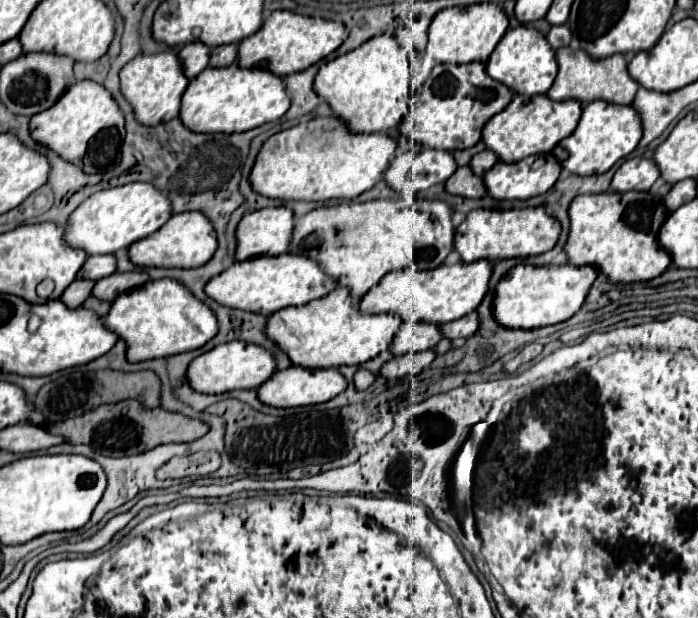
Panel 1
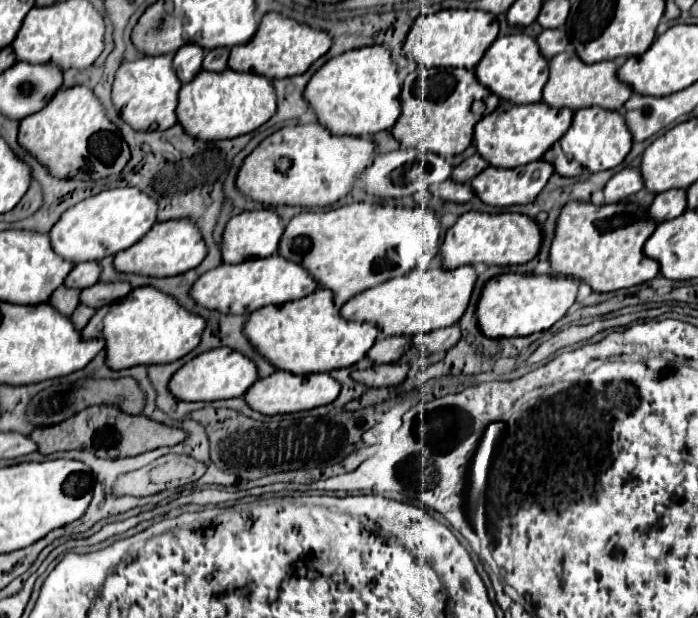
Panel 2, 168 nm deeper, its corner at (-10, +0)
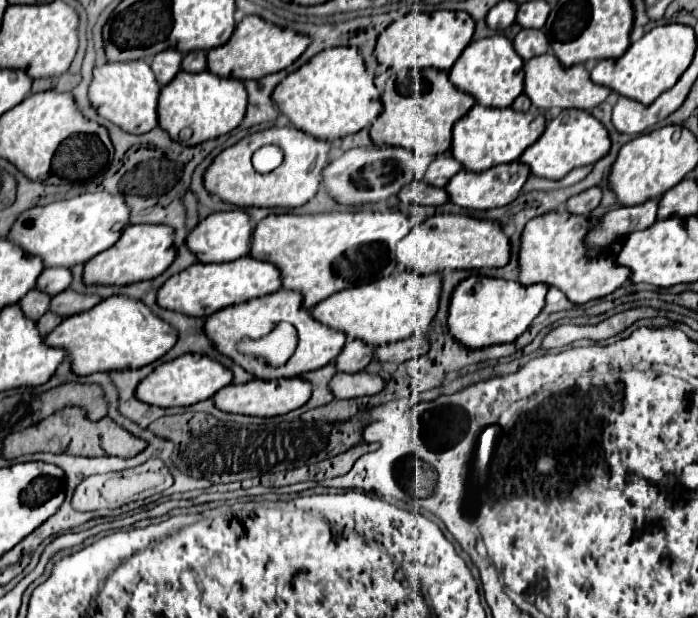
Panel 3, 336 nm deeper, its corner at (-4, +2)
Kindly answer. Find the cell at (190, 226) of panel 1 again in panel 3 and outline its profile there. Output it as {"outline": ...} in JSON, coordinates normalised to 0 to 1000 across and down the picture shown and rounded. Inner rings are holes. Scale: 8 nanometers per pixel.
{"outline":[[[186,364],[163,403],[152,403],[152,409],[143,409],[123,426],[120,455],[126,461],[186,461],[206,451],[221,451],[249,426],[255,409],[244,406],[246,396],[249,371],[241,364]]]}

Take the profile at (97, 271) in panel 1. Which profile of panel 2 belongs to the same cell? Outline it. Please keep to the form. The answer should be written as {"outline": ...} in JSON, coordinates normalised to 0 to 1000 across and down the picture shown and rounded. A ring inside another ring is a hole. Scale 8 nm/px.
{"outline":[[[126,422],[126,426],[112,426],[100,442],[97,451],[92,455],[95,464],[106,464],[106,468],[120,468],[126,461],[135,461],[143,448],[143,429],[138,422]]]}

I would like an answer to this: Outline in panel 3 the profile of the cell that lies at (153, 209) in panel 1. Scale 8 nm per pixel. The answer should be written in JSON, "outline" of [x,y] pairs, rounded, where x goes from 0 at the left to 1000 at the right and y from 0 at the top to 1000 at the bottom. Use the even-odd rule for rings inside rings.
{"outline":[[[155,309],[120,312],[97,325],[37,338],[26,348],[11,387],[37,403],[37,409],[60,416],[66,432],[100,435],[166,396],[166,390],[175,383],[175,374],[186,364],[186,348],[186,335],[175,316],[160,316]]]}

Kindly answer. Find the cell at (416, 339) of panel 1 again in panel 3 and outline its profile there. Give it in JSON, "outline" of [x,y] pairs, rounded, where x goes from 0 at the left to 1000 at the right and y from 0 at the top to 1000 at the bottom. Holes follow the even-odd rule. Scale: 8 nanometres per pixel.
{"outline":[[[504,549],[496,555],[496,565],[490,565],[490,574],[484,574],[484,584],[479,584],[479,591],[484,594],[484,600],[493,604],[513,604],[524,597],[524,591],[533,581],[536,581],[536,561],[516,549]]]}

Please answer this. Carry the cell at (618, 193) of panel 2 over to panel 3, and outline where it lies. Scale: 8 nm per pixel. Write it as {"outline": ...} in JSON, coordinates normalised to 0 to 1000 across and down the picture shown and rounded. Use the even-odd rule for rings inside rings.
{"outline":[[[848,303],[848,306],[840,306],[837,312],[825,316],[825,319],[817,319],[811,328],[811,341],[842,348],[860,332],[860,325],[862,325],[862,303]]]}

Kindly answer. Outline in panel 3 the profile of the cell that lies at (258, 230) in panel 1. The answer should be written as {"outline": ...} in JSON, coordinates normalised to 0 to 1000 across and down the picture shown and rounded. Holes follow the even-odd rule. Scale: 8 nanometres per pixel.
{"outline":[[[347,338],[315,341],[315,345],[304,345],[287,358],[287,364],[269,380],[269,400],[284,416],[287,426],[335,422],[335,419],[352,416],[358,409],[361,377],[364,377],[364,361],[352,341],[347,341]]]}

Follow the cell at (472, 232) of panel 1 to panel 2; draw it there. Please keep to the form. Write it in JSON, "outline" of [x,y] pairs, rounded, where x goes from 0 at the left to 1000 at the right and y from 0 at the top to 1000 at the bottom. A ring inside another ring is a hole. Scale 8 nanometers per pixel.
{"outline":[[[673,341],[656,351],[656,358],[639,374],[633,396],[630,396],[630,419],[633,435],[653,435],[662,429],[748,429],[765,419],[765,413],[774,403],[777,377],[774,367],[754,348],[745,345],[716,345],[716,348],[699,348]]]}

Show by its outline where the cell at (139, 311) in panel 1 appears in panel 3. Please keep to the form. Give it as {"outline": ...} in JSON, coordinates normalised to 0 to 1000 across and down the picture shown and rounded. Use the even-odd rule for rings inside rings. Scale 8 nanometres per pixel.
{"outline":[[[160,477],[146,484],[135,500],[95,513],[74,539],[66,542],[66,555],[97,568],[103,597],[112,607],[132,607],[140,600],[201,597],[221,587],[241,571],[255,552],[255,536],[244,523],[232,519],[201,484]]]}

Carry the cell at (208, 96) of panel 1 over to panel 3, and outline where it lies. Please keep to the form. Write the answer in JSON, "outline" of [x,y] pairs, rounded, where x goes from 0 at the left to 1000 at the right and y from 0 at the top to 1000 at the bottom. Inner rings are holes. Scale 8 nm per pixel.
{"outline":[[[258,115],[249,131],[232,141],[232,157],[226,160],[226,202],[241,212],[241,218],[255,228],[255,215],[264,206],[275,209],[275,222],[269,235],[284,235],[298,225],[309,225],[315,218],[338,209],[355,173],[355,147],[344,128],[312,125],[301,115],[289,118],[266,118]]]}

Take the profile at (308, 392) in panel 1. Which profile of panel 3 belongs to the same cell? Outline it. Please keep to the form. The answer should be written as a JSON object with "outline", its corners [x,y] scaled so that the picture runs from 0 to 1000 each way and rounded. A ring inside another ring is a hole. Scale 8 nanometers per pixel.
{"outline":[[[418,610],[418,613],[390,613],[390,617],[378,617],[378,613],[361,613],[355,620],[347,623],[327,623],[324,629],[312,633],[307,642],[307,652],[312,662],[327,665],[327,668],[344,668],[344,672],[367,672],[367,675],[395,675],[395,672],[407,672],[415,668],[433,655],[441,652],[441,646],[447,642],[447,620],[430,610]]]}

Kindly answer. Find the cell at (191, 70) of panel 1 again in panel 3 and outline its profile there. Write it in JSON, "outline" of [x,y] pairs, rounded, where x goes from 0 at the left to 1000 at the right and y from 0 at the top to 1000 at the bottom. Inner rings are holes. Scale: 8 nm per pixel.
{"outline":[[[238,79],[221,92],[218,112],[221,112],[229,138],[241,138],[255,121],[255,115],[261,112],[261,95],[264,95],[264,89],[255,86],[252,79]]]}

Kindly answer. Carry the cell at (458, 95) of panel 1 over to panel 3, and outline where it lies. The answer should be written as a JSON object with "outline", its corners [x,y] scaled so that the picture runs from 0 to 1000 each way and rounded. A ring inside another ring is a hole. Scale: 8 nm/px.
{"outline":[[[590,112],[576,128],[564,128],[547,150],[550,180],[530,202],[530,222],[539,235],[582,238],[599,251],[630,251],[648,235],[648,206],[662,193],[682,160],[650,138],[633,112]]]}

